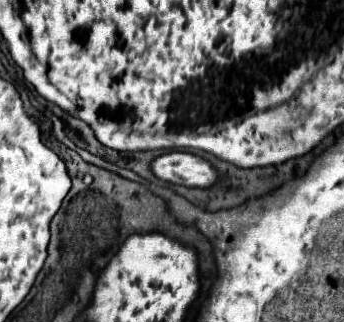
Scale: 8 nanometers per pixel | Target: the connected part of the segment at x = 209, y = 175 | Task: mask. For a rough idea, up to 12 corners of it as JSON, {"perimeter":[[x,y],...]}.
{"perimeter":[[171,151],[151,161],[167,183],[209,187],[217,171],[201,157]]}

